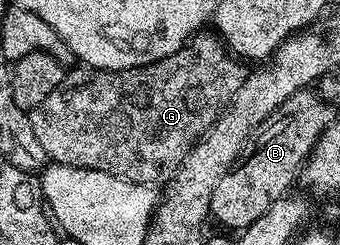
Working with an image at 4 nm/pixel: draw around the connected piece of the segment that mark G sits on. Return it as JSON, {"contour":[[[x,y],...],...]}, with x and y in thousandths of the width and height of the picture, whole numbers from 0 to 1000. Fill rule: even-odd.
{"contour":[[[591,131],[559,155],[538,196],[526,196],[503,229],[429,269],[400,269],[371,286],[206,282],[191,306],[185,343],[174,343],[174,359],[162,359],[162,376],[150,376],[150,392],[138,392],[138,408],[126,408],[126,424],[94,437],[85,465],[91,522],[103,522],[103,559],[115,567],[115,588],[126,588],[135,633],[174,673],[218,678],[232,690],[285,690],[291,702],[326,706],[338,722],[368,727],[385,743],[424,751],[459,751],[456,743],[482,751],[494,743],[509,722],[512,702],[538,669],[538,653],[556,633],[568,592],[624,522],[638,478],[662,453],[662,437],[691,392],[691,376],[703,376],[703,359],[721,339],[724,273],[709,273],[718,265],[676,216],[647,151],[629,147],[624,135],[615,135],[618,143],[603,135]]]}

